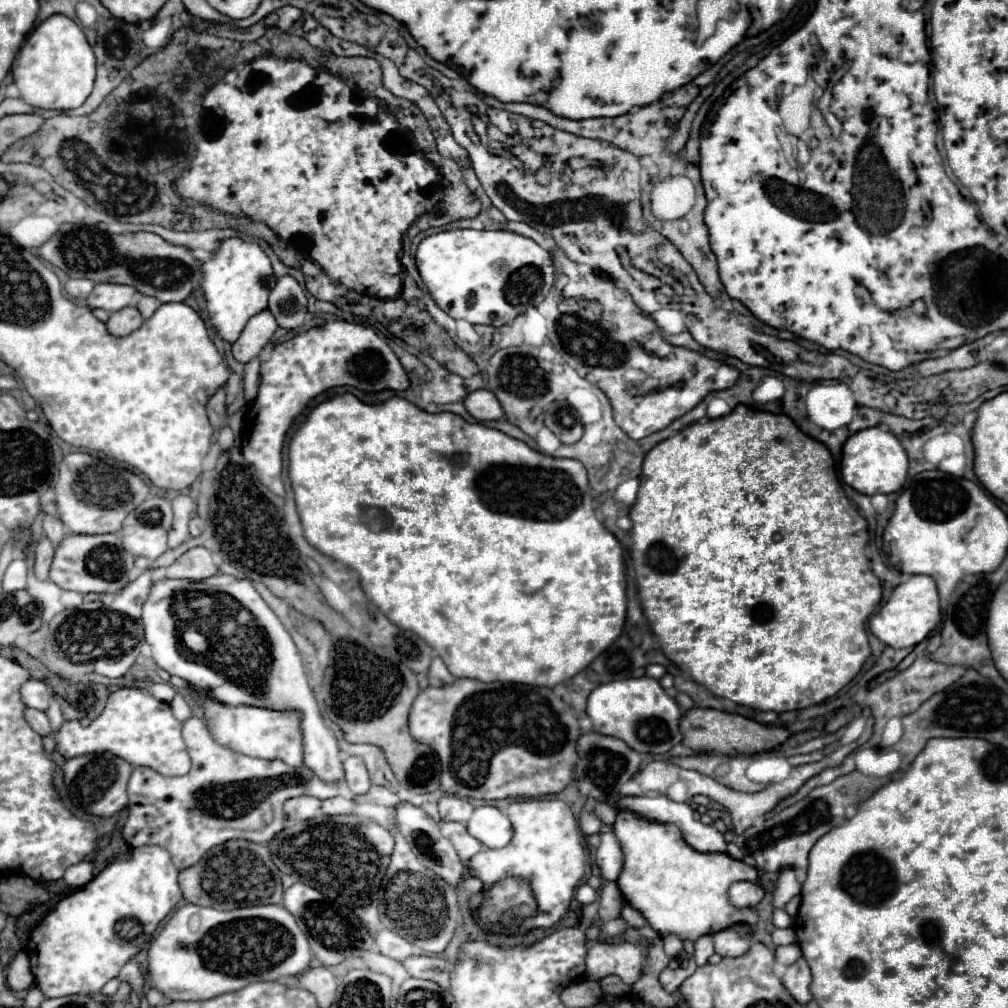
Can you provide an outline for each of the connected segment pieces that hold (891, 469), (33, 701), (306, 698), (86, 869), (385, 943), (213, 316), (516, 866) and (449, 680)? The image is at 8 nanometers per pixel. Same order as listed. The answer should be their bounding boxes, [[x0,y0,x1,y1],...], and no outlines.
[[841,426,909,496],[21,680,51,712],[143,574,343,782],[63,860,93,888],[375,930,413,960],[201,238,277,344],[469,800,585,932],[429,658,455,686]]

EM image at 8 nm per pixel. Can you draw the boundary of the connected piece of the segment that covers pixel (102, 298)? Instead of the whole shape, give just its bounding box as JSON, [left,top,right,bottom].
[87,284,137,312]

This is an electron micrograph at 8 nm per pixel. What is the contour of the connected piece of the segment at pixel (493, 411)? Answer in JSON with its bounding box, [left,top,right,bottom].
[463,390,505,422]

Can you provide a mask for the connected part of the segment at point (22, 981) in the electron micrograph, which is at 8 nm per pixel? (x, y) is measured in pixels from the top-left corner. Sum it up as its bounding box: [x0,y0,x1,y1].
[7,952,35,990]

